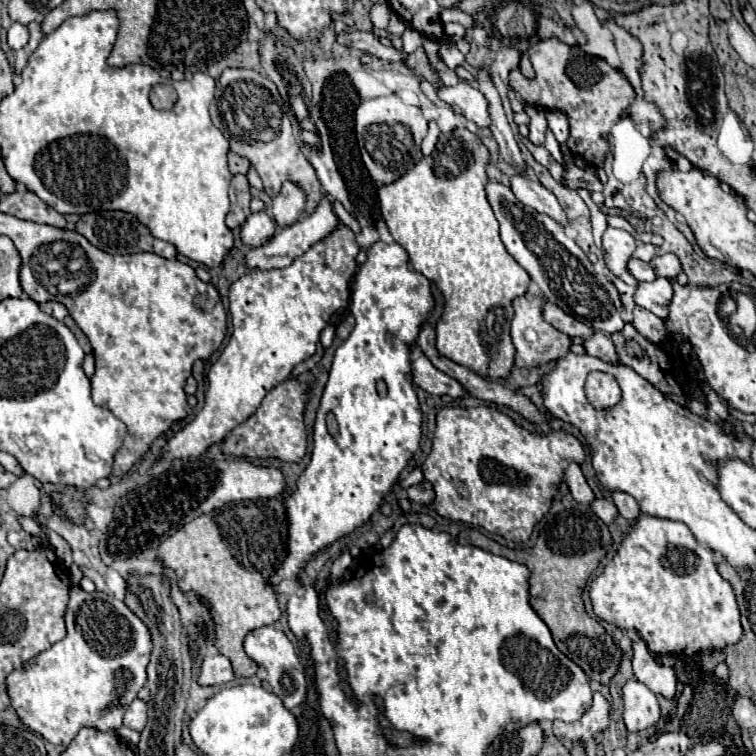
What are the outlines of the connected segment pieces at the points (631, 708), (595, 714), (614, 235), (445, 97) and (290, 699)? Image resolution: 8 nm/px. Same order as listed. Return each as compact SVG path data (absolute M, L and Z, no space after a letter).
M629 679L623 685L623 721L627 731L643 731L659 721L659 705L655 693L643 687L637 679Z
M593 693L593 705L591 709L575 723L553 723L553 733L557 737L567 737L571 741L579 741L585 745L589 739L595 739L605 727L609 725L609 703L603 695Z
M609 227L605 233L603 233L603 259L605 259L605 265L607 265L607 269L615 275L615 277L619 277L619 279L623 279L627 285L631 285L631 287L635 287L635 283L637 283L637 279L631 275L631 271L627 269L627 261L629 261L629 257L631 257L631 253L635 251L635 247L637 247L637 243L635 243L635 239L627 233L627 231L623 231L623 229L613 229L613 227Z
M459 83L457 87L437 87L437 95L441 101L453 107L453 111L465 115L469 121L477 123L479 130L475 133L478 137L490 135L489 115L487 115L487 99L469 83Z
M259 627L255 631L251 631L245 637L245 653L251 661L255 661L259 667L263 667L267 671L267 679L265 683L271 685L271 691L281 697L283 705L287 709L297 707L299 703L303 703L305 693L307 693L307 683L305 683L305 671L303 665L299 661L299 657L295 655L295 647L291 645L291 641L285 637L283 631L275 629L275 627Z

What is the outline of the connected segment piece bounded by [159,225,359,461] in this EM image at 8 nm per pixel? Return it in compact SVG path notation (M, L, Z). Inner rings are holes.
M339 225L331 235L315 243L305 255L297 257L289 267L283 269L251 269L247 275L237 279L229 287L229 311L231 311L231 323L233 323L233 335L219 355L219 359L211 365L207 379L209 387L205 391L205 405L195 415L191 423L187 423L173 439L167 441L163 447L159 461L173 461L173 459L189 459L203 455L209 445L221 443L237 425L247 421L261 405L263 397L279 383L283 383L295 365L309 359L315 353L317 339L325 325L329 323L331 315L343 307L349 305L349 285L353 279L353 273L357 271L357 257L359 245L355 241L355 235L345 225Z

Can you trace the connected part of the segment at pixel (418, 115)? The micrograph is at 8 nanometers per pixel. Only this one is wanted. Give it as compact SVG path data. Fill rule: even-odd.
M397 95L365 99L355 109L355 133L361 159L377 185L391 183L407 173L421 159L421 139L427 135L427 121L419 107L405 105Z

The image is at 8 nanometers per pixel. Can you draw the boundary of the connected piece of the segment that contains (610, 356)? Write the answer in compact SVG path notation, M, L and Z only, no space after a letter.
M593 331L587 339L583 339L583 347L589 355L595 355L595 357L599 357L603 361L609 361L609 363L619 363L617 355L615 355L615 345L601 331Z

